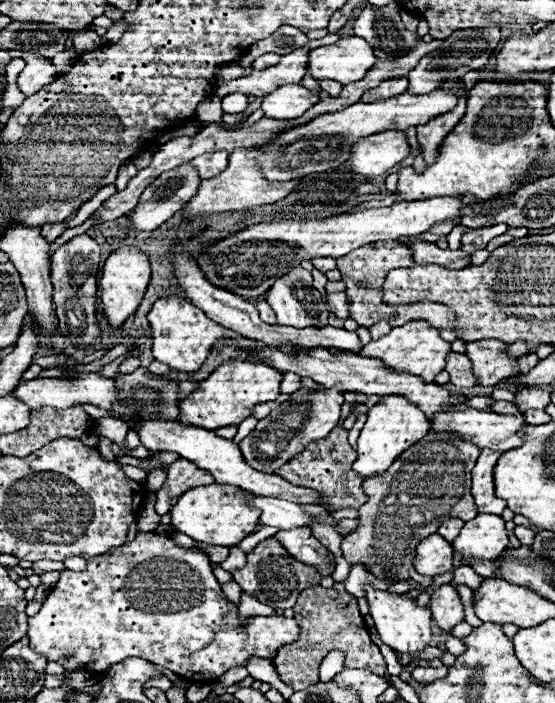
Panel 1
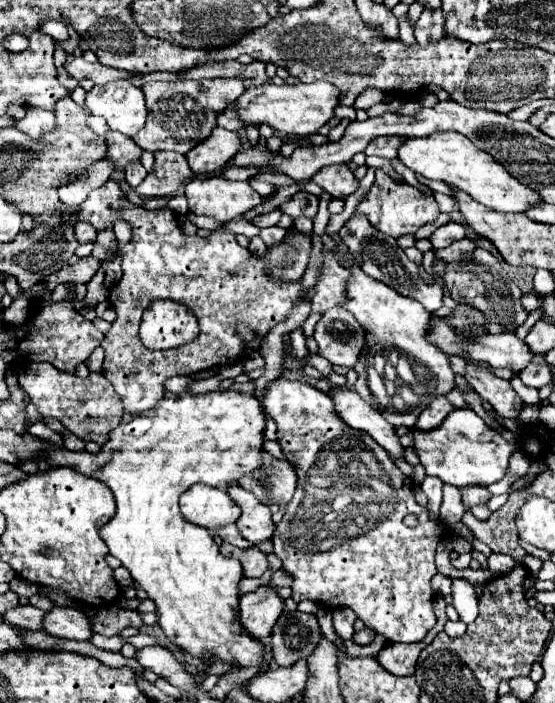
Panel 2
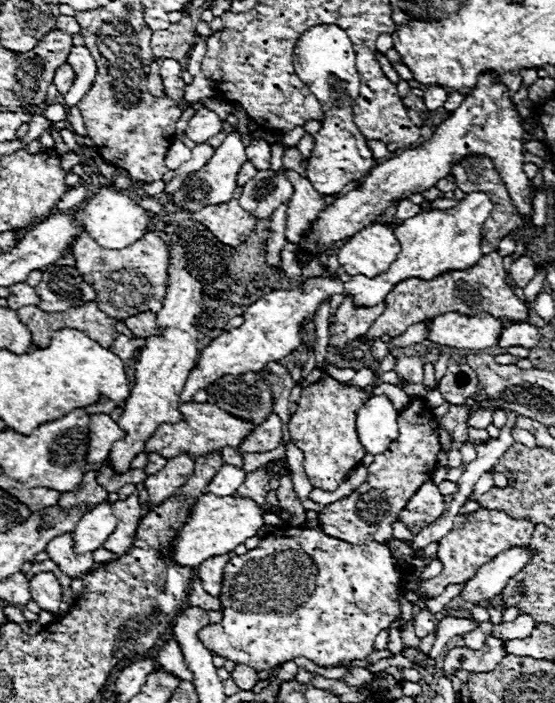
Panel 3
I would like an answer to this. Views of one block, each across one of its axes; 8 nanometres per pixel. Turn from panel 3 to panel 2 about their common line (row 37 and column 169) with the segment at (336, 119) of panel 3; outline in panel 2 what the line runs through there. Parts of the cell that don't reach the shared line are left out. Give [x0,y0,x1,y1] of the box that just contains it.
[140,300,198,350]

